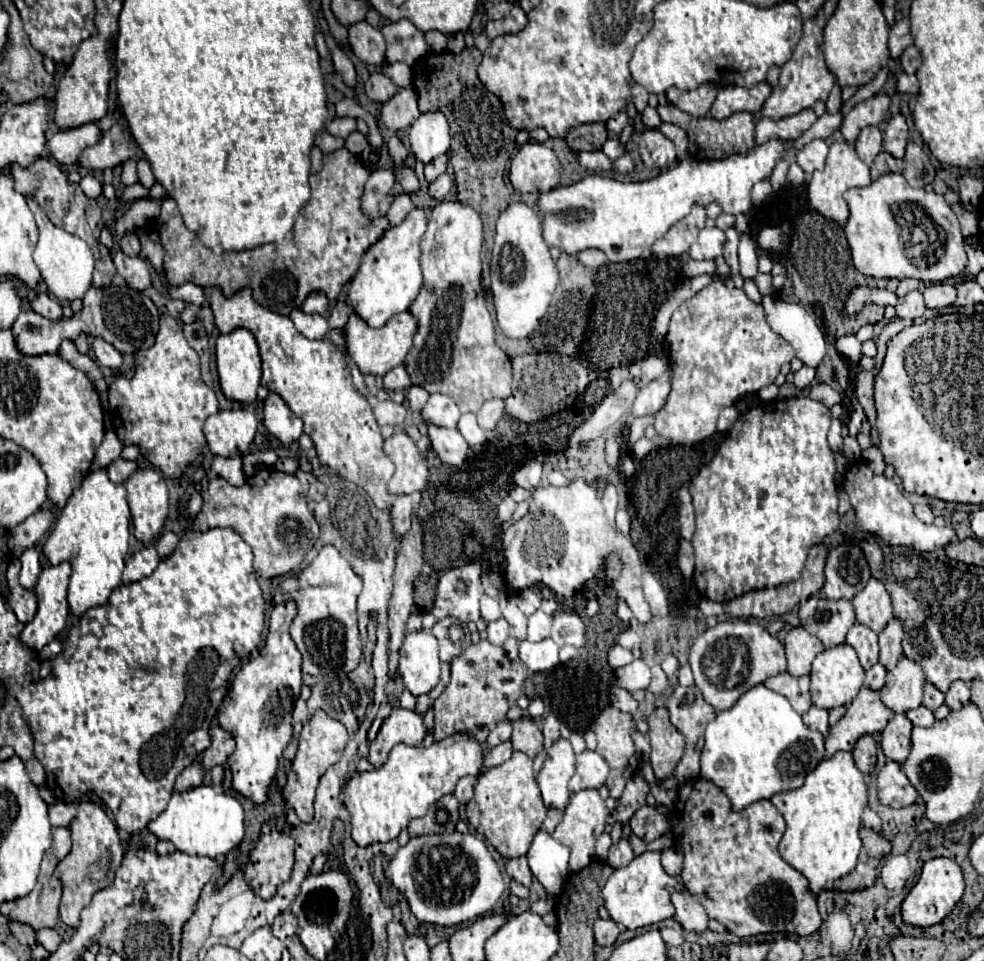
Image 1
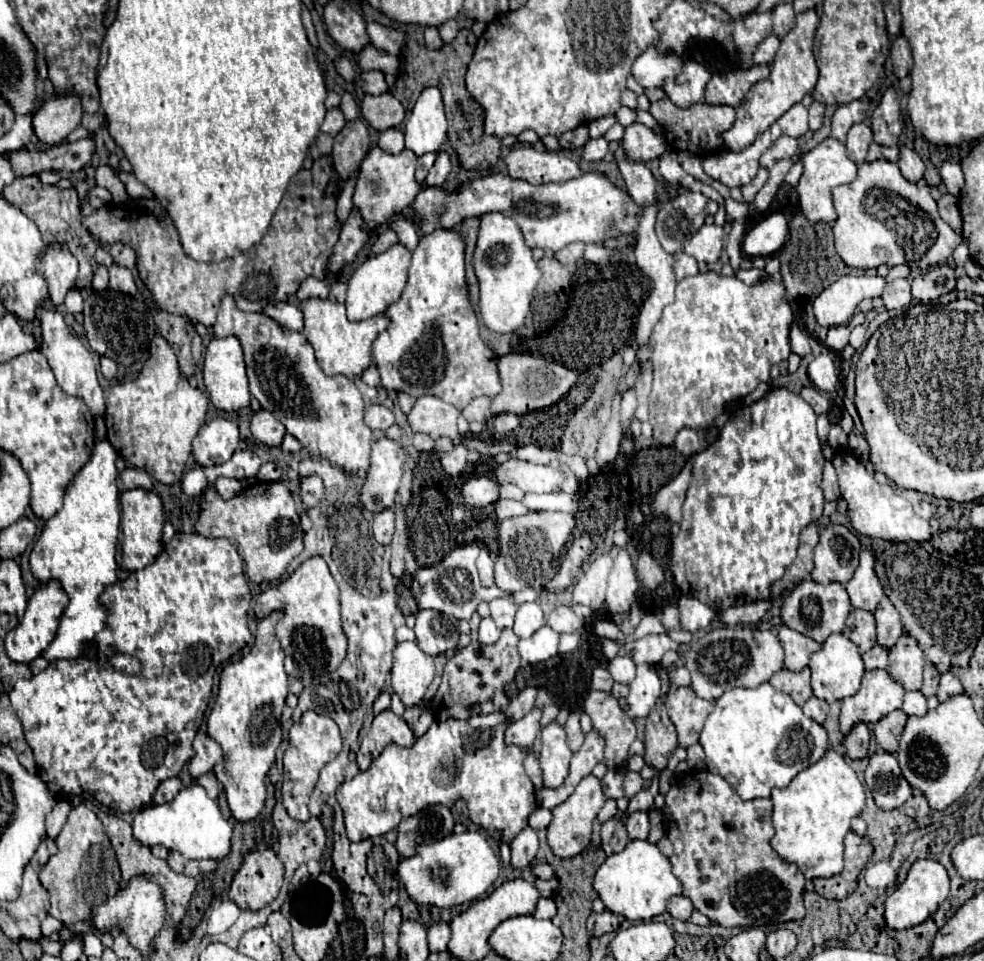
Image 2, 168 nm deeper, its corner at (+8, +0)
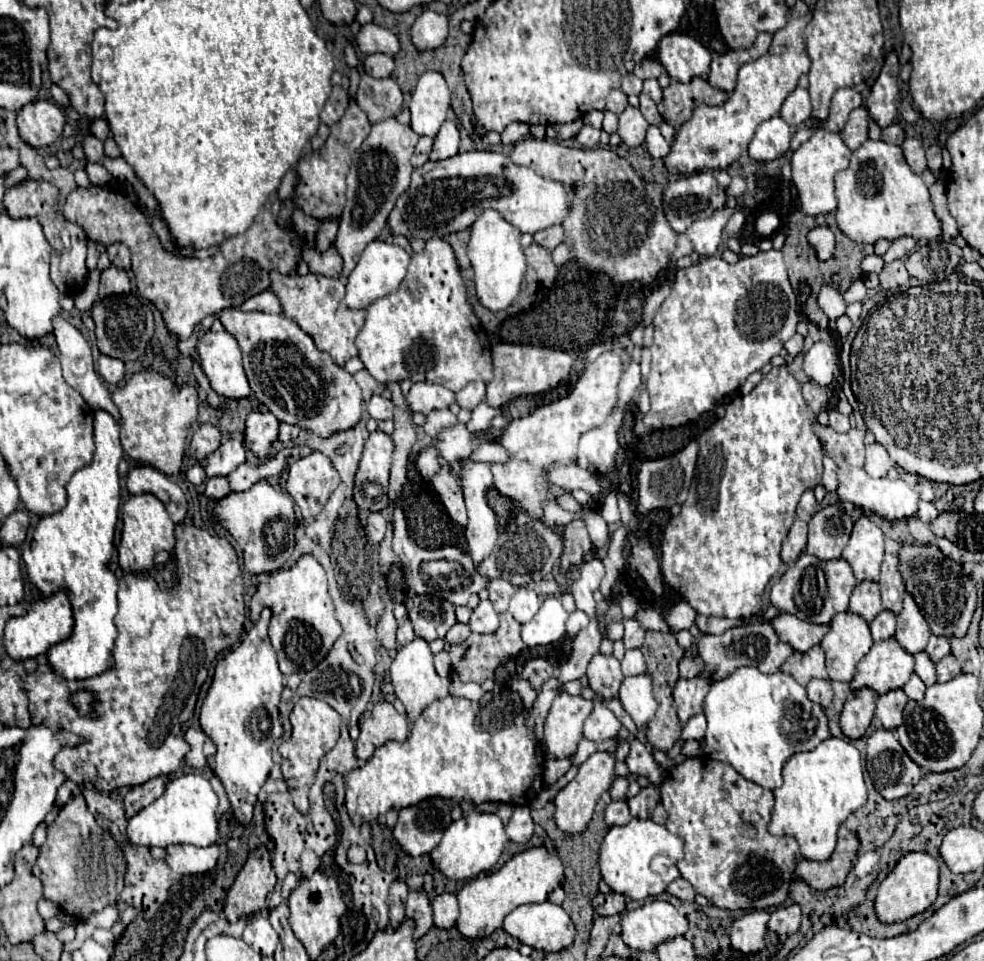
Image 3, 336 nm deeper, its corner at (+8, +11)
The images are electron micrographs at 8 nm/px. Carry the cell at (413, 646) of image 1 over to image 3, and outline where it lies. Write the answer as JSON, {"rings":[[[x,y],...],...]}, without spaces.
{"rings":[[[416,638],[410,644],[400,648],[396,658],[392,660],[390,676],[392,676],[394,692],[402,700],[402,704],[406,708],[406,718],[410,722],[414,722],[434,700],[440,700],[444,696],[448,696],[448,680],[444,680],[444,678],[440,678],[436,674],[436,670],[434,670],[434,654],[430,652],[428,642],[424,642],[422,638]]]}

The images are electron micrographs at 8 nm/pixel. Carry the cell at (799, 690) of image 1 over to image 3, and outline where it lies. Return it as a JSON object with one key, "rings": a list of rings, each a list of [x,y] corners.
{"rings":[[[814,646],[808,652],[794,652],[784,664],[782,672],[788,672],[794,676],[794,680],[802,686],[806,686],[812,678],[826,678],[826,664],[824,664],[824,650],[822,646]]]}

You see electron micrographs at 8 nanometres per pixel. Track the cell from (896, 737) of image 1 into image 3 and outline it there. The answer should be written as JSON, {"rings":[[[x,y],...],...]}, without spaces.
{"rings":[[[900,688],[878,696],[878,700],[876,700],[876,718],[882,722],[884,728],[894,730],[894,728],[900,726],[902,710],[904,710],[906,702],[908,702],[908,696]]]}

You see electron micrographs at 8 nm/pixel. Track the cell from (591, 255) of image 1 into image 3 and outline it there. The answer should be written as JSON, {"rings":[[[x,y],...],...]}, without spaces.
{"rings":[[[548,226],[548,230],[538,230],[534,234],[534,242],[546,250],[554,250],[558,244],[562,244],[562,240],[564,240],[564,232],[560,226]]]}

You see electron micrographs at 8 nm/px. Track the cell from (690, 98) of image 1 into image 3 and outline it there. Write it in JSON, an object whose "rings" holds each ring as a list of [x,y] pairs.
{"rings":[[[682,32],[660,40],[658,60],[676,82],[690,82],[694,76],[706,78],[710,72],[710,50]]]}

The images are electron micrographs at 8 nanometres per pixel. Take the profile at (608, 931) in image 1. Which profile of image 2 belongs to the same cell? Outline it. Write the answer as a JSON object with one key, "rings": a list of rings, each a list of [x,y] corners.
{"rings":[[[610,911],[592,913],[592,915],[588,917],[586,927],[588,927],[588,933],[590,933],[592,937],[602,937],[602,935],[606,935],[606,933],[618,931],[620,919],[618,919],[614,913],[610,913]]]}

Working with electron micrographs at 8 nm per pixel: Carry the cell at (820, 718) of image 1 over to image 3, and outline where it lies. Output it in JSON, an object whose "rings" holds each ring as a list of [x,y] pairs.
{"rings":[[[814,678],[812,682],[808,682],[806,690],[808,690],[808,698],[810,698],[812,702],[820,704],[822,708],[828,708],[828,706],[830,706],[834,692],[832,692],[832,686],[830,686],[828,680],[818,680],[818,678]]]}

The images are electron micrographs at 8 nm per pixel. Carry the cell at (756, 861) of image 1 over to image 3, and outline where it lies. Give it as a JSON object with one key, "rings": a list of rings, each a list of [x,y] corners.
{"rings":[[[702,756],[702,758],[688,758],[684,764],[678,764],[676,768],[672,768],[670,776],[662,784],[662,804],[664,804],[666,812],[668,812],[666,828],[672,834],[676,834],[676,836],[680,836],[684,840],[684,858],[678,862],[678,870],[694,886],[694,890],[698,894],[706,896],[714,906],[728,908],[728,910],[770,910],[774,906],[780,906],[786,900],[788,886],[794,880],[794,868],[802,860],[802,856],[800,856],[800,850],[798,850],[798,842],[794,838],[790,838],[790,836],[774,836],[774,834],[768,832],[770,812],[774,808],[774,794],[772,794],[772,790],[766,790],[766,788],[746,780],[732,766],[728,766],[724,762],[716,762],[716,760],[708,758],[708,756]]]}

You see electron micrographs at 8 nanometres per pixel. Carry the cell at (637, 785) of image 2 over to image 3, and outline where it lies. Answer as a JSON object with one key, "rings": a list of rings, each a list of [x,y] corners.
{"rings":[[[638,738],[630,742],[630,754],[626,758],[626,764],[632,774],[646,776],[652,784],[660,784],[664,780],[664,770],[656,764],[652,752]]]}

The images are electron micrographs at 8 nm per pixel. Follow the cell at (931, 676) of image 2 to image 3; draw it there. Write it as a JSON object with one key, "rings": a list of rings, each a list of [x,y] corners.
{"rings":[[[932,634],[930,636],[930,642],[926,646],[926,652],[930,654],[930,658],[934,662],[938,662],[946,654],[950,654],[950,642],[948,642],[948,638],[936,638],[936,634]]]}

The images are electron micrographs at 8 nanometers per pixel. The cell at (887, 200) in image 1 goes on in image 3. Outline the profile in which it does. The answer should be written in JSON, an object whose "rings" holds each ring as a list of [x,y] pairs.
{"rings":[[[866,140],[852,152],[850,166],[836,174],[838,210],[836,222],[840,230],[854,242],[874,244],[878,238],[896,240],[900,236],[938,238],[942,236],[940,220],[934,214],[926,184],[910,170],[902,148],[884,140]]]}

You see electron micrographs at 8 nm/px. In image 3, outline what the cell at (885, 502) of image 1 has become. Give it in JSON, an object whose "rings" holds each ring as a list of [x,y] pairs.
{"rings":[[[814,422],[814,432],[824,444],[826,452],[836,452],[834,462],[838,464],[838,498],[842,502],[852,502],[856,508],[864,512],[874,512],[886,520],[900,520],[910,518],[916,514],[918,508],[918,494],[904,482],[904,480],[874,480],[864,470],[864,432],[858,428],[852,428],[846,434],[840,434],[832,430],[830,426],[822,426]]]}

